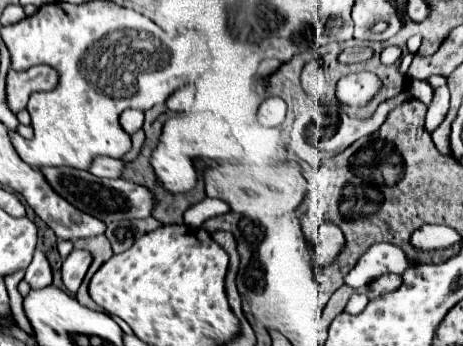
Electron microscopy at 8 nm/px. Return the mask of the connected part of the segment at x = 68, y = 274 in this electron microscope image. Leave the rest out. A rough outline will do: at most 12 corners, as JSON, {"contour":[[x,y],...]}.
{"contour":[[73,250],[61,268],[63,284],[75,294],[91,264],[89,250]]}

